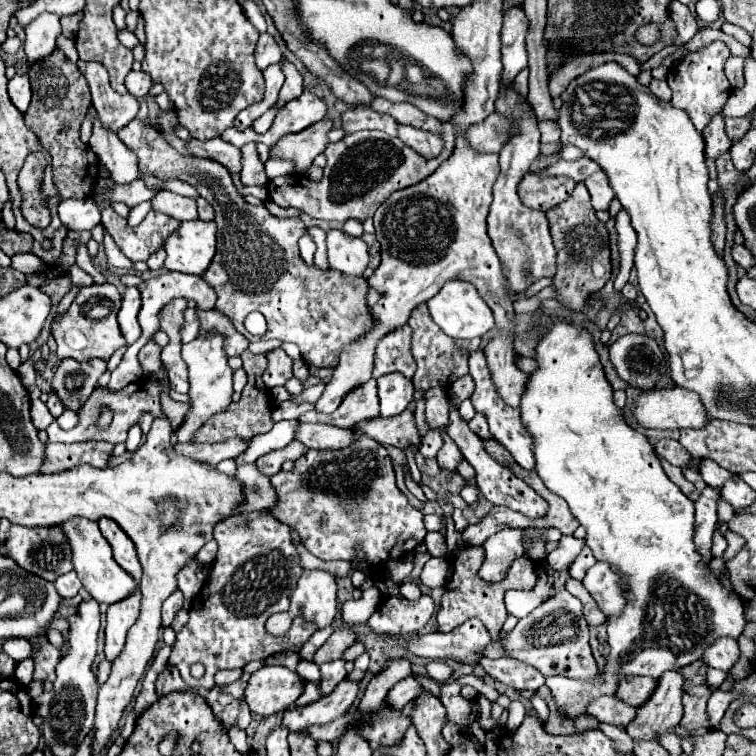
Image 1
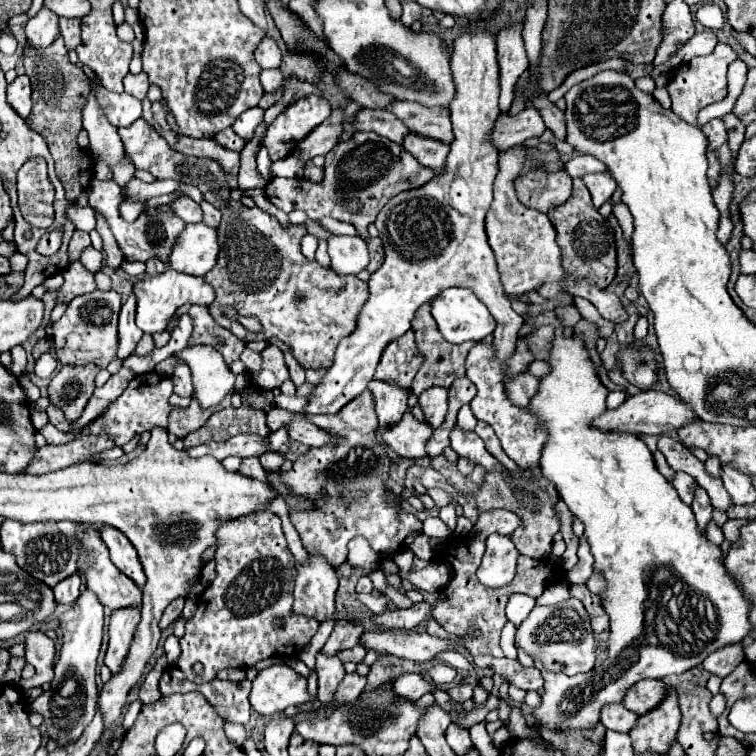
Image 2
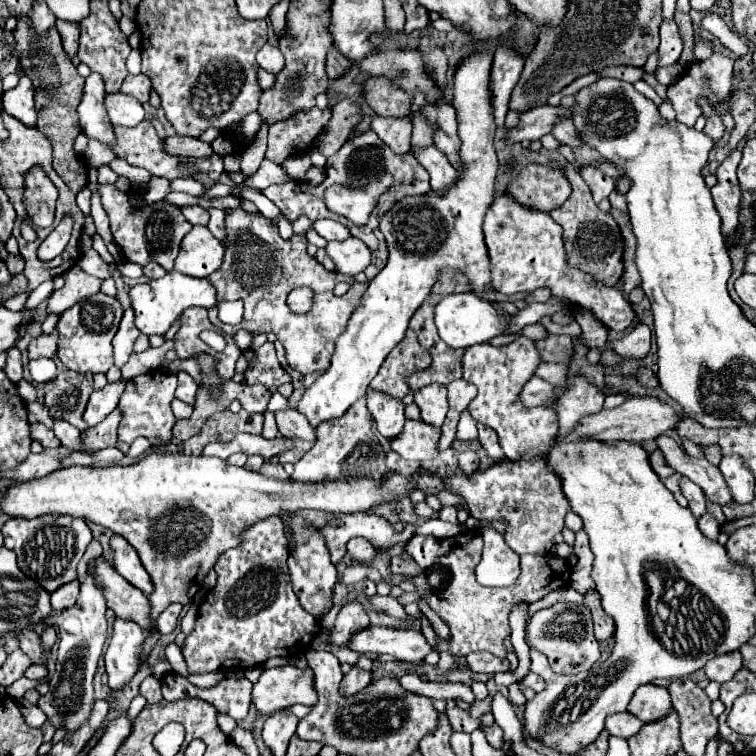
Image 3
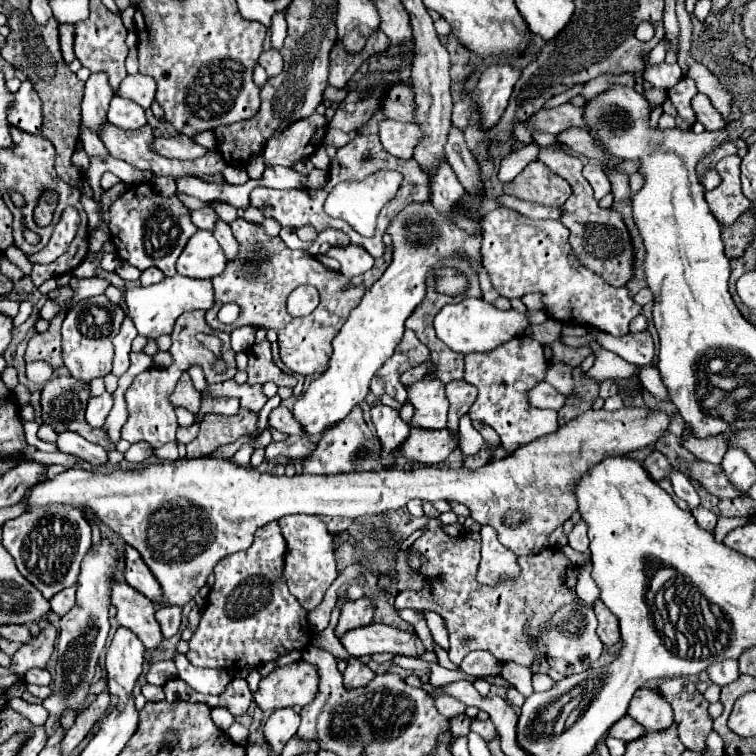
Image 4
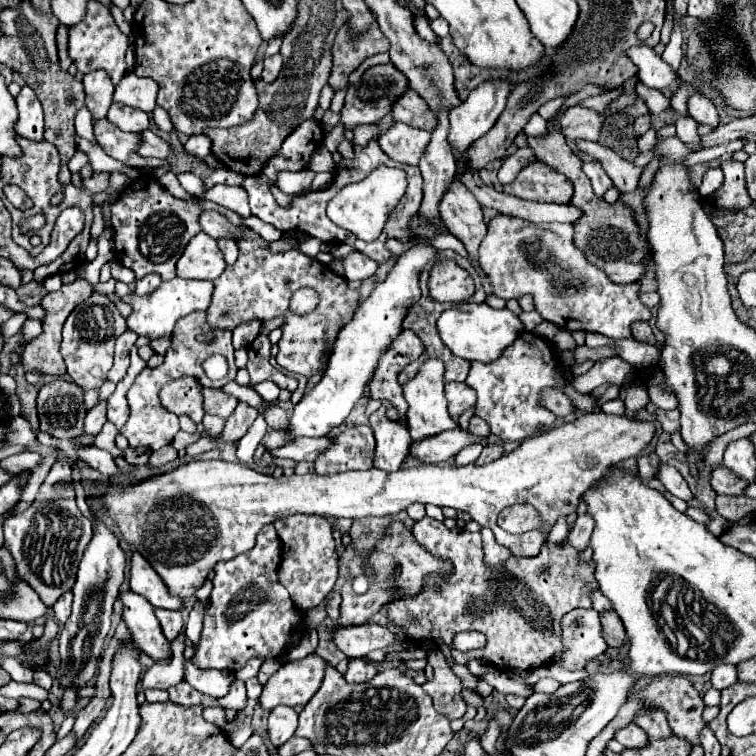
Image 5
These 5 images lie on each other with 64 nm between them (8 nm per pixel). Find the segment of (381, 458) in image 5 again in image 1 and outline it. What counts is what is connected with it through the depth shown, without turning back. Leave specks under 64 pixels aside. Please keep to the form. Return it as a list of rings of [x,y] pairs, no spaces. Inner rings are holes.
[[[386,374],[376,382],[378,382],[378,400],[382,418],[396,416],[408,408],[414,394],[412,380],[404,378],[402,374]]]

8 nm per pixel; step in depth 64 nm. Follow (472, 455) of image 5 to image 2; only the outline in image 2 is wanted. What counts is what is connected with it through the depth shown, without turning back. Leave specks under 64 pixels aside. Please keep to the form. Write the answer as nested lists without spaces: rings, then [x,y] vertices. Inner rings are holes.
[[[462,406],[458,412],[458,428],[462,428],[464,432],[472,432],[476,428],[476,418],[470,410],[470,406]]]

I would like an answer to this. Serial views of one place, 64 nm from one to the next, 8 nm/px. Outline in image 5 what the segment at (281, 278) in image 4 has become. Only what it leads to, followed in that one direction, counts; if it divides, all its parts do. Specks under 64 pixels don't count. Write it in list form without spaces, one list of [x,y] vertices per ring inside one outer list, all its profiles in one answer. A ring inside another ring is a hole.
[[[242,228],[242,234],[246,240],[240,242],[240,256],[234,266],[226,266],[222,276],[214,280],[214,296],[208,308],[208,322],[212,328],[224,328],[224,330],[234,330],[238,324],[248,322],[248,320],[272,320],[276,316],[286,316],[286,324],[282,326],[282,340],[278,344],[280,352],[276,356],[278,366],[302,374],[302,376],[314,376],[322,368],[322,356],[324,350],[330,346],[330,342],[336,338],[338,330],[352,320],[354,308],[358,304],[358,290],[350,290],[346,280],[328,266],[318,264],[314,258],[290,250],[290,252],[280,252],[272,254],[266,248],[266,242],[254,234],[248,228]],[[242,278],[250,278],[252,282],[244,282]],[[256,280],[256,284],[254,284]],[[298,288],[314,288],[320,296],[320,304],[310,312],[310,314],[294,314],[288,310],[290,298]]]

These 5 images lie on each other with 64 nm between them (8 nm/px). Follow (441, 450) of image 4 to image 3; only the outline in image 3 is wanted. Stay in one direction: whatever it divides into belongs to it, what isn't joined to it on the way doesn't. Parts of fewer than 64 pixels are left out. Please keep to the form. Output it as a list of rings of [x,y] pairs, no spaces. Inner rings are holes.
[[[406,420],[402,434],[390,446],[406,460],[434,460],[440,452],[438,440],[440,428],[424,424],[422,420]]]

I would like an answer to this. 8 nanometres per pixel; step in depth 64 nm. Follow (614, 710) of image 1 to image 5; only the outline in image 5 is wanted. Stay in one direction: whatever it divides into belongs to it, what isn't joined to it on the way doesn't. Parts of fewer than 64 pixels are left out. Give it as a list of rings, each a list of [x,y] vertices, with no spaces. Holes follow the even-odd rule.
[[[630,724],[622,730],[618,730],[616,740],[622,742],[626,748],[646,748],[650,744],[646,732],[642,732],[642,728],[638,728],[636,724]]]

